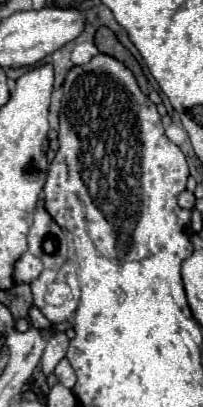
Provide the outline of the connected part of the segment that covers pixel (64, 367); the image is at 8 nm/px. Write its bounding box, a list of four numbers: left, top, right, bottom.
[54,358,76,388]

